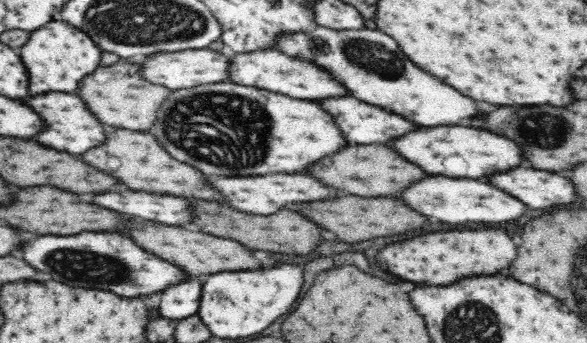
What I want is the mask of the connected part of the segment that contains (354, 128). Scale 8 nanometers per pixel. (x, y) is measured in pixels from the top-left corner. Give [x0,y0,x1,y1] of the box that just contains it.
[323,98,421,144]

